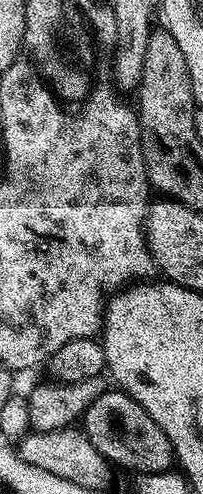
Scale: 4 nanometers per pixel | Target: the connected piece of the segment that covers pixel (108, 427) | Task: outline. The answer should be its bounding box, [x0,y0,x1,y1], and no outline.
[80,390,175,474]

